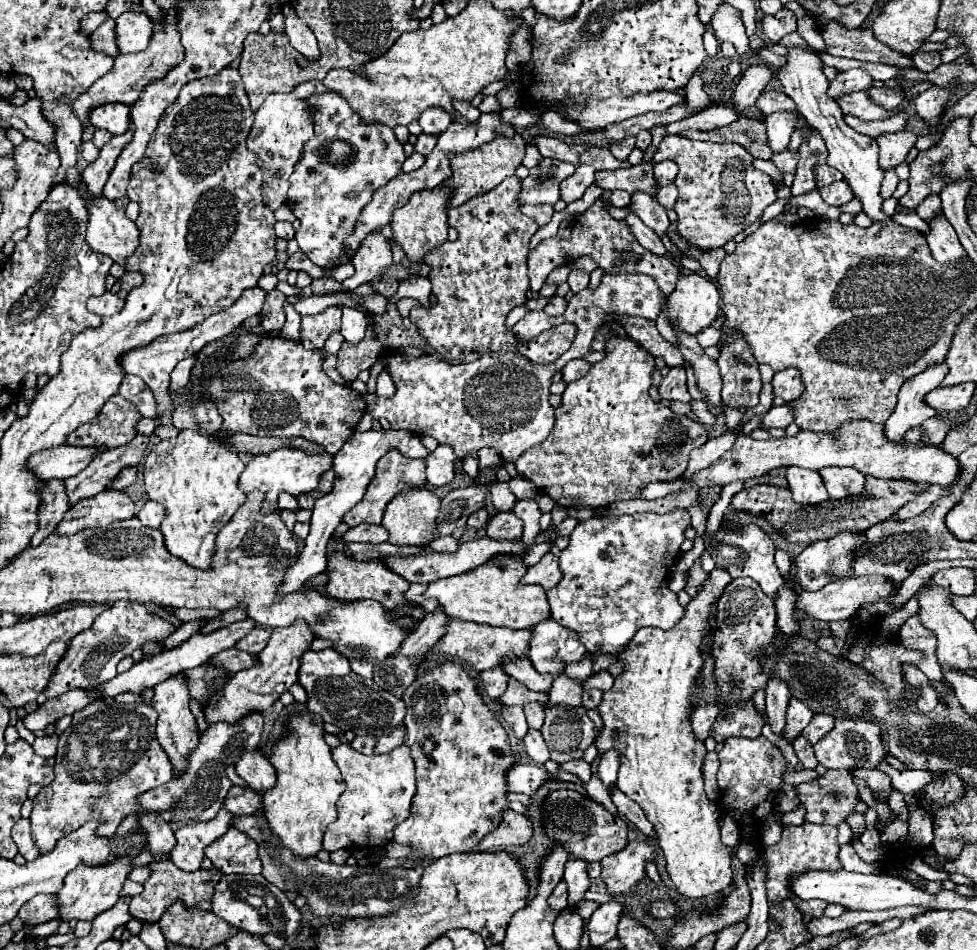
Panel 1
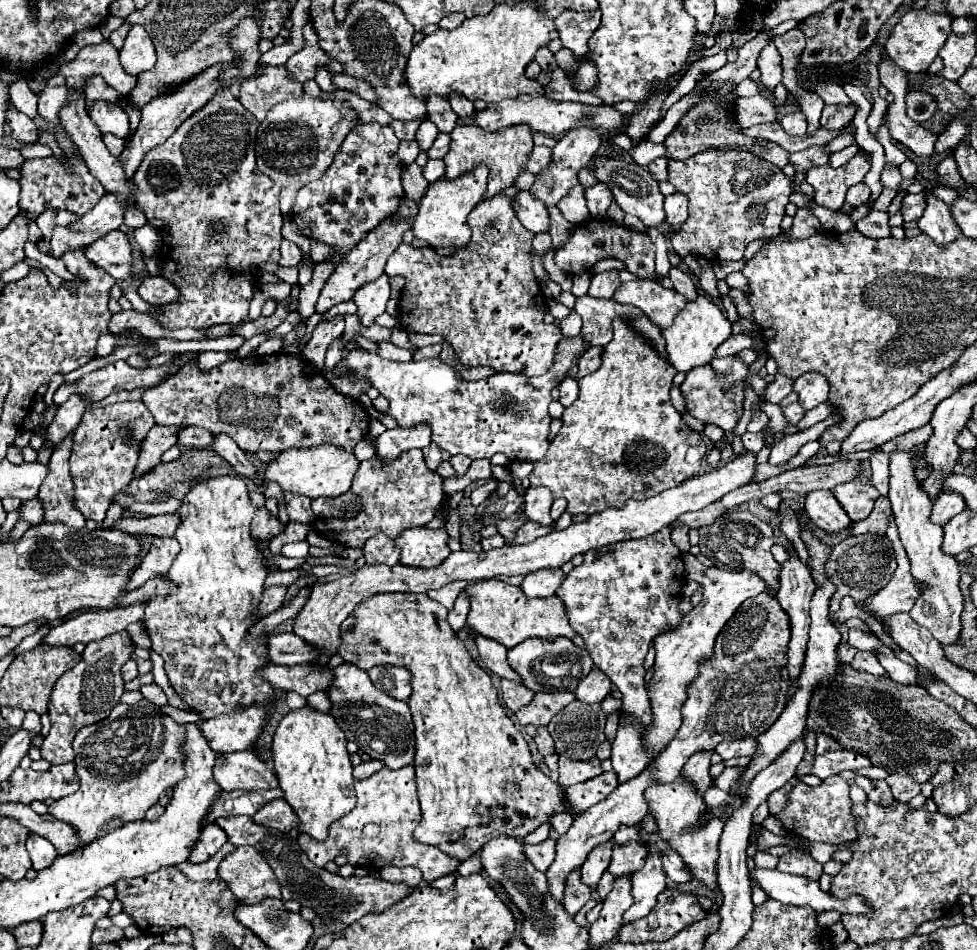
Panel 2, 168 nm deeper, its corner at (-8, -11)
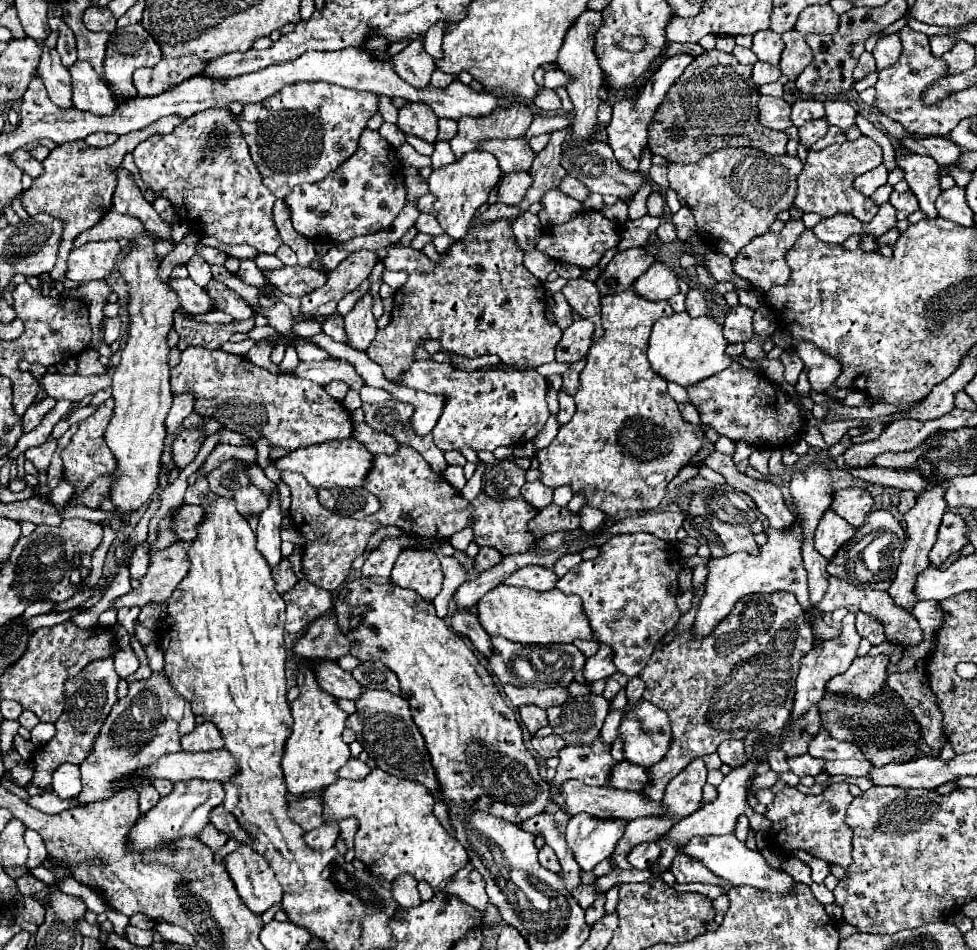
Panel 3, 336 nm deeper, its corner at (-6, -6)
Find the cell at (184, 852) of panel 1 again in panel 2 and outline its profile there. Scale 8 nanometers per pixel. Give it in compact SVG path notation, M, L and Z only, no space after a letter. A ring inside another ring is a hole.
M209 823L203 833L201 833L201 839L197 841L195 849L191 851L189 855L189 861L191 863L203 863L207 859L211 859L223 845L227 843L227 835L221 827L217 827L215 823Z

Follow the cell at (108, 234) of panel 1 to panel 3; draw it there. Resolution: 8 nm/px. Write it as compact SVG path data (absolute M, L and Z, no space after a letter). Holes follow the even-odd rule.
M117 240L87 242L69 254L67 278L75 282L107 278L117 262L121 246Z

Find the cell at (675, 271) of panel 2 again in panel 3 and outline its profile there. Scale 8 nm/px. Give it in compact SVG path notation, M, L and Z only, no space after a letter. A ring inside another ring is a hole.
M689 290L689 292L687 292L687 300L685 300L685 310L687 310L687 314L691 314L693 318L695 318L695 316L709 314L705 296L703 296L699 290Z

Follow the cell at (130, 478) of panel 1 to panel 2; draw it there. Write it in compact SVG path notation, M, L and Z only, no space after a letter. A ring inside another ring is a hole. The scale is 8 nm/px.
M113 503L113 505L109 507L109 511L107 511L107 517L103 519L101 527L103 527L103 529L111 529L111 525L115 525L115 523L121 519L121 515L123 515L121 505L119 505L119 503Z

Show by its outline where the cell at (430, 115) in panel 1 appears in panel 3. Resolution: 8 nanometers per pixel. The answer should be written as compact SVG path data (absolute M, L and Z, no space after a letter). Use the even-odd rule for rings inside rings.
M423 38L413 40L405 50L401 50L393 58L393 68L407 84L415 88L421 90L429 86L435 64L433 64L433 56L427 54L423 48Z

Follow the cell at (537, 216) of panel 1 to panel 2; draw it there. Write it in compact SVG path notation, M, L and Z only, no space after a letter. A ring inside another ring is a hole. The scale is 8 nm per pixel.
M519 191L513 197L513 209L521 225L531 233L541 233L549 229L549 215L545 203L541 203L531 191Z

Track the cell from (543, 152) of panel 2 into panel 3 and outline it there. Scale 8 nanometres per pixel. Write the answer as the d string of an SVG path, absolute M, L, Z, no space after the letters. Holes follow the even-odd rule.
M525 138L485 142L483 150L491 152L499 160L499 168L501 168L503 174L529 172L531 164L533 164L533 160L537 156Z

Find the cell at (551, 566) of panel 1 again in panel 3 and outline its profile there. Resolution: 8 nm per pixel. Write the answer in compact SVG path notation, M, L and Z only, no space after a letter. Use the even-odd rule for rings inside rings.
M523 566L521 570L517 570L515 574L511 574L505 580L505 584L525 586L525 588L531 588L537 592L555 588L555 582L557 582L557 574L547 566Z

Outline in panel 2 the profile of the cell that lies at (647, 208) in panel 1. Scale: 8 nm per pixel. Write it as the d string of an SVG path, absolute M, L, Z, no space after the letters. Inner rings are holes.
M595 157L595 163L591 165L591 171L597 181L605 183L611 193L615 203L631 215L637 215L647 227L659 227L665 221L665 211L663 211L663 195L659 191L659 183L649 175L649 171L637 163L629 163L623 159L609 159L609 157Z

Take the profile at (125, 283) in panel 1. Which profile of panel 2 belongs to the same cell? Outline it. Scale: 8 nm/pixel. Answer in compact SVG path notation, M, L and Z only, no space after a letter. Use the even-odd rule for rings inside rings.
M165 277L143 279L143 283L139 287L139 295L147 303L155 303L155 305L169 305L181 297L177 287L173 287L173 283L169 283L169 279L165 279Z

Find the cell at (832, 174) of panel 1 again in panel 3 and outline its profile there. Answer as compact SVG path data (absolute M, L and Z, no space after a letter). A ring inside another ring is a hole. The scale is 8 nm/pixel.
M861 136L855 142L843 142L843 144L831 144L821 152L809 152L807 164L803 166L801 174L797 176L797 196L795 206L803 212L817 212L825 218L835 216L837 212L851 212L861 222L871 222L877 214L877 206L869 208L869 198L859 194L853 188L855 176L877 168L883 164L883 152L881 148L867 136Z

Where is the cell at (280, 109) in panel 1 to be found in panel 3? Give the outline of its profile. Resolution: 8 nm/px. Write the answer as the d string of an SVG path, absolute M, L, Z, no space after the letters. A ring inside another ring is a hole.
M299 82L285 86L271 98L263 100L263 114L257 122L247 122L239 116L245 142L249 144L251 158L261 170L265 186L277 196L285 198L295 186L303 182L319 182L337 166L341 166L355 150L367 120L377 112L377 94L363 94L357 90L347 90L341 86L331 86L327 82Z

